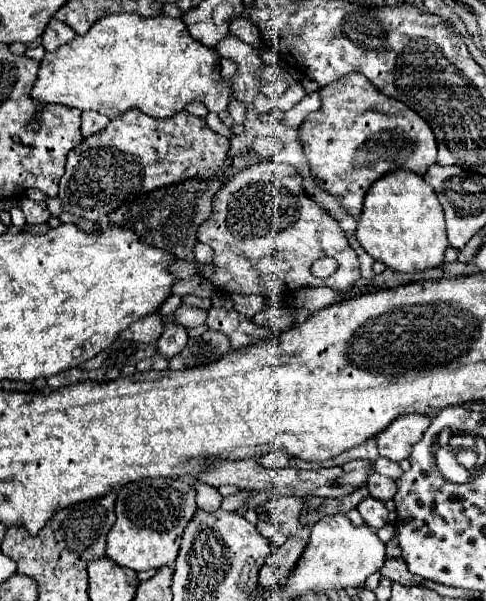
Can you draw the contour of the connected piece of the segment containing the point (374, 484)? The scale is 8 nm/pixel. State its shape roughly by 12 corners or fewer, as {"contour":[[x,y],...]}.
{"contour":[[370,473],[370,497],[388,501],[396,493],[390,477]]}

